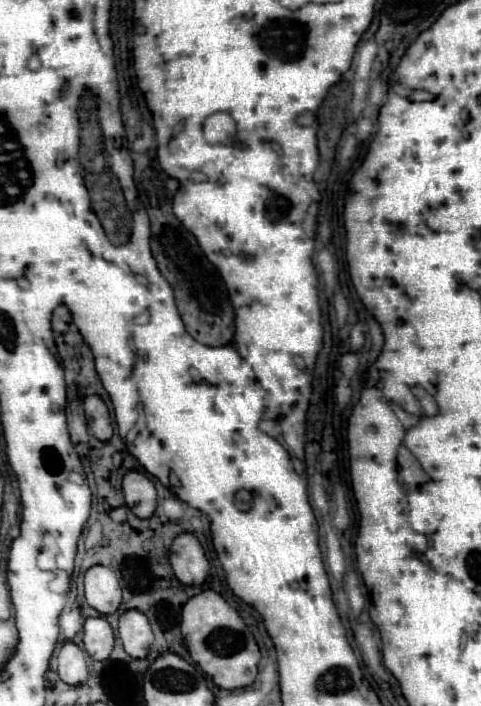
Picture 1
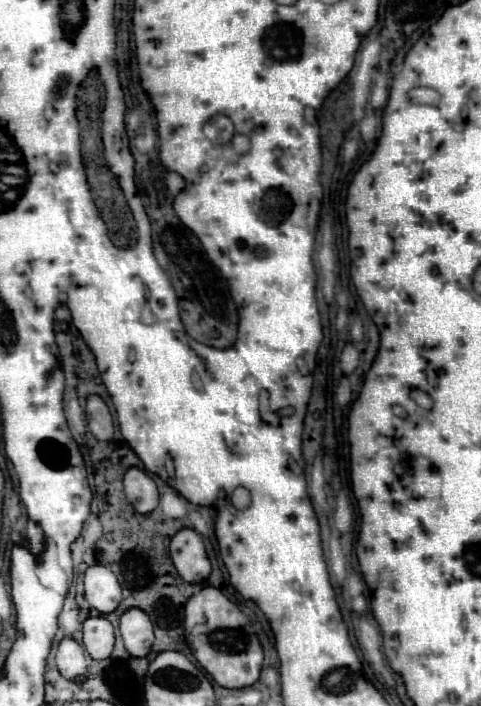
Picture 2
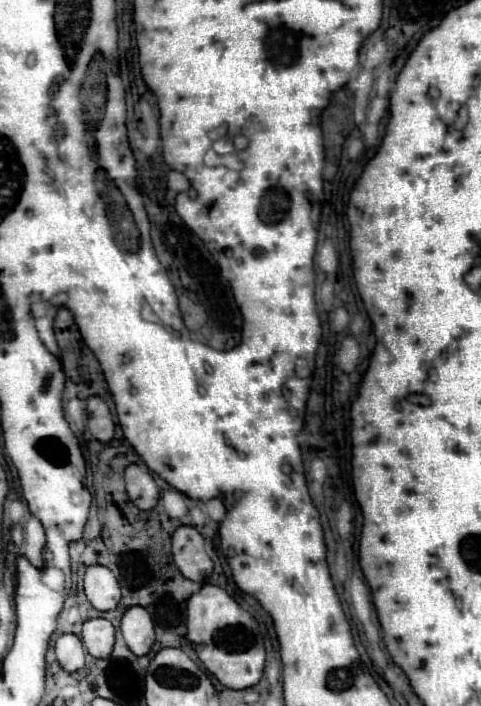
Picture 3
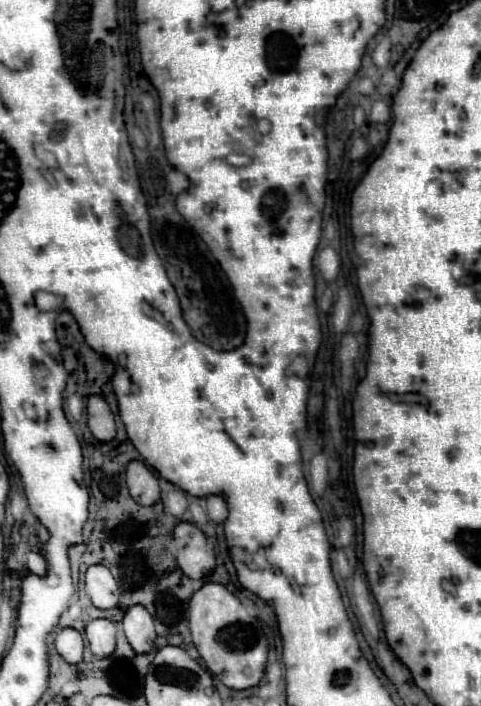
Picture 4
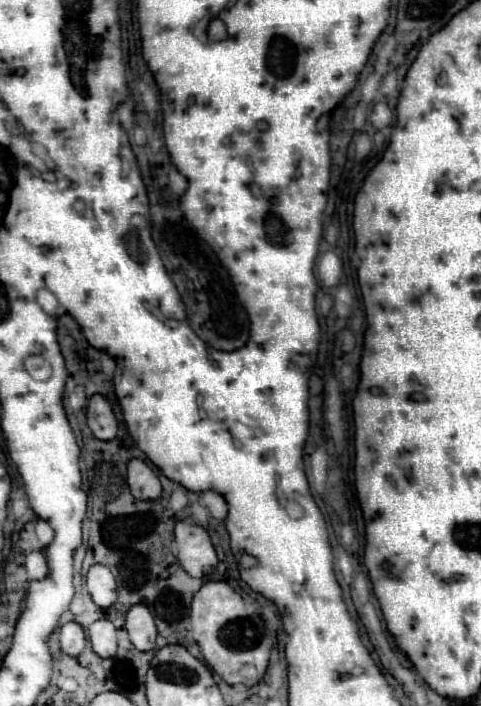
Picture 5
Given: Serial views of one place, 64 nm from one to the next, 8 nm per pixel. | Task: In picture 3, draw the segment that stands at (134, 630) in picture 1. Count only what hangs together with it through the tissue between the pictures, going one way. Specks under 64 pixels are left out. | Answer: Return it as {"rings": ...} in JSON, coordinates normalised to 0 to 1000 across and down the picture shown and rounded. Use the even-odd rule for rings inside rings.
{"rings":[[[274,858],[274,861],[262,864],[262,870],[254,873],[249,892],[258,898],[258,907],[262,907],[266,918],[283,929],[299,929],[316,921],[316,912],[324,907],[320,881],[295,858]]]}

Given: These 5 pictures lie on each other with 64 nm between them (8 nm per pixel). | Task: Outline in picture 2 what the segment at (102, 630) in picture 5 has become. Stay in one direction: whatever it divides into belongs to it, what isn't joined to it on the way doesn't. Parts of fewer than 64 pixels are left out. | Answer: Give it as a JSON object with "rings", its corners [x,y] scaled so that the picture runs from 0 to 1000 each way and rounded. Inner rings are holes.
{"rings":[[[179,875],[175,881],[175,915],[195,935],[220,935],[233,926],[237,915],[237,890],[216,875]]]}

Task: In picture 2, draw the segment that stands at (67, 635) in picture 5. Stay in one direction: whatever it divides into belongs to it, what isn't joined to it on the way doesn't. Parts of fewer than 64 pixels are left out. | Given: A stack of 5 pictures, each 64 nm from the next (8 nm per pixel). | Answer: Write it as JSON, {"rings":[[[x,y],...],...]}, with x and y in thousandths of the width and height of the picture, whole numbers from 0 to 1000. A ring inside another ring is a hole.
{"rings":[[[133,904],[116,921],[116,941],[129,958],[154,960],[179,955],[179,929],[175,918],[154,904]]]}

